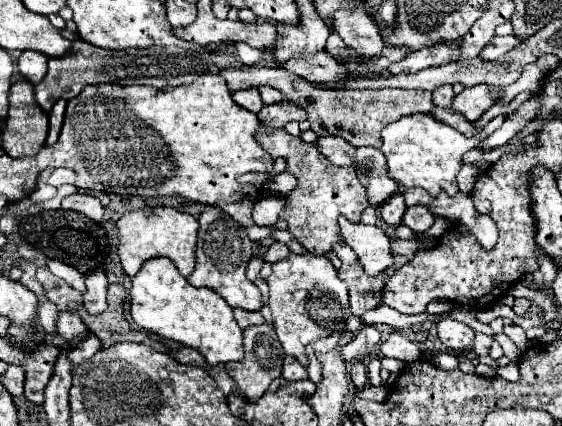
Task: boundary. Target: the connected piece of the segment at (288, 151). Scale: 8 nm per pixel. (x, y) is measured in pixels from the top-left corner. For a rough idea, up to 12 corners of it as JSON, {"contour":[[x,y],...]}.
{"contour":[[260,126],[272,158],[298,188],[280,218],[308,252],[344,246],[338,218],[360,222],[368,204],[356,168],[318,146]]}

